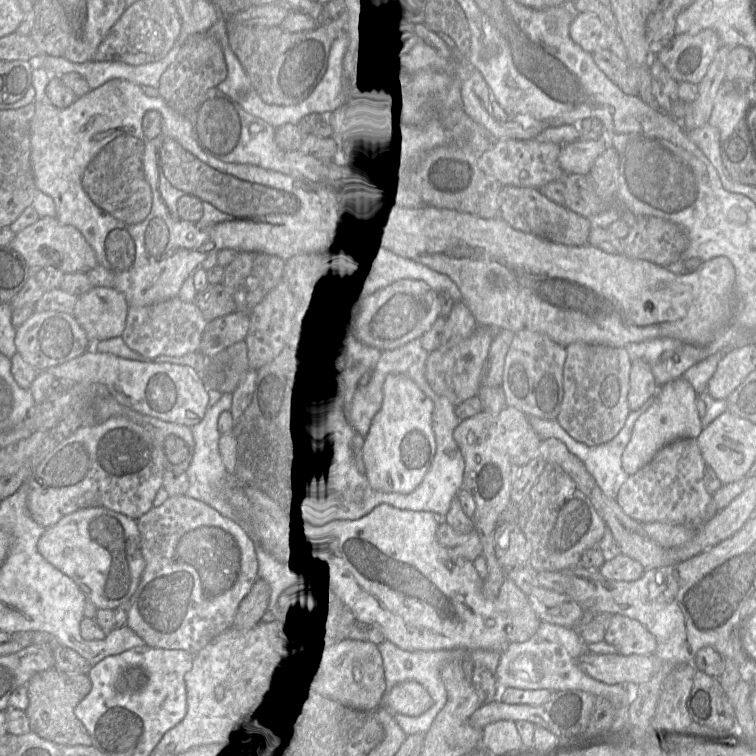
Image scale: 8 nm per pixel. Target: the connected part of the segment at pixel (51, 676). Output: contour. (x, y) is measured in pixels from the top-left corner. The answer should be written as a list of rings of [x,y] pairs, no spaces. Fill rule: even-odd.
[[[52,667],[34,675],[27,683],[28,708],[26,714],[30,731],[39,737],[61,745],[93,744],[92,737],[75,715],[75,707],[92,689],[88,673],[66,672]]]

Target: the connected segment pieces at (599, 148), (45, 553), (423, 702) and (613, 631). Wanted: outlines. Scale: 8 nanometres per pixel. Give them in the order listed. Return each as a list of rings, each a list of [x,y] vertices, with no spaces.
[[[602,138],[578,139],[561,145],[558,163],[566,175],[588,174],[597,157],[606,149]]]
[[[86,506],[63,516],[56,524],[45,529],[38,540],[39,553],[52,565],[71,576],[84,594],[99,607],[114,609],[130,599],[136,590],[145,566],[138,519],[129,518],[104,506]]]
[[[406,681],[386,690],[380,707],[387,707],[391,714],[419,716],[426,712],[432,704],[431,696],[420,683]]]
[[[613,614],[604,640],[614,646],[617,653],[628,655],[653,655],[657,646],[655,637],[639,621],[621,614]]]

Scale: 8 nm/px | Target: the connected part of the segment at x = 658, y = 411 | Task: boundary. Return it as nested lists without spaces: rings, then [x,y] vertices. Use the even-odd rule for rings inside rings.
[[[678,378],[659,386],[654,402],[636,420],[631,439],[622,454],[623,470],[630,476],[652,461],[666,444],[680,438],[697,438],[704,429],[697,408],[698,394],[684,378]]]

